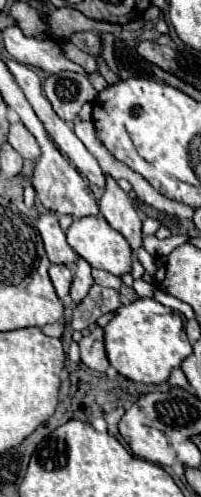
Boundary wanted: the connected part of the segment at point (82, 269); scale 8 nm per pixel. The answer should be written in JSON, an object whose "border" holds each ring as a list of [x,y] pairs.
{"border":[[[78,257],[74,263],[74,281],[72,281],[72,289],[70,289],[70,297],[72,297],[72,305],[80,303],[80,299],[86,297],[88,289],[94,285],[94,279],[90,275],[90,265]]]}

